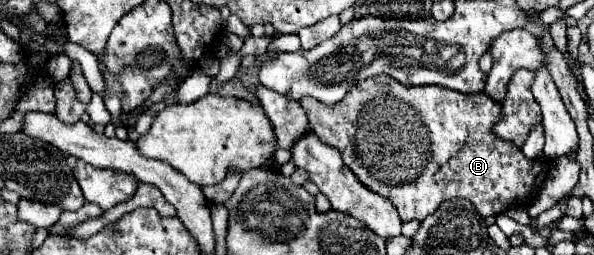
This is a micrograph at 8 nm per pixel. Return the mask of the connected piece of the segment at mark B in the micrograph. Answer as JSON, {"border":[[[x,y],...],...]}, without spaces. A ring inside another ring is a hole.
{"border":[[[375,76],[355,84],[351,92],[333,106],[303,98],[303,110],[309,116],[311,130],[341,152],[345,166],[349,166],[369,190],[391,200],[403,222],[413,218],[425,220],[443,200],[451,198],[469,200],[483,218],[499,216],[511,206],[529,206],[551,168],[549,162],[529,160],[515,144],[495,136],[493,126],[499,122],[501,110],[499,102],[491,100],[485,92],[463,94],[443,86],[403,86],[391,76]]]}

